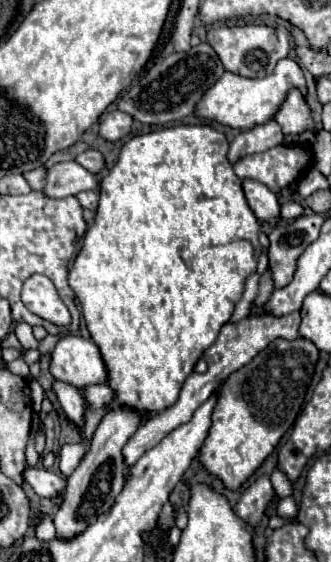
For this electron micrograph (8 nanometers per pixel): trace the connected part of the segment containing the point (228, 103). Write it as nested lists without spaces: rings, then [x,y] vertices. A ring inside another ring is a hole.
[[[283,58],[279,60],[275,72],[271,76],[265,78],[245,78],[233,72],[225,72],[197,102],[195,106],[195,116],[203,118],[203,120],[213,120],[219,122],[223,126],[229,128],[237,128],[237,130],[245,130],[245,128],[253,128],[255,124],[265,124],[267,120],[273,118],[273,114],[279,110],[281,102],[285,100],[289,88],[299,88],[303,94],[307,94],[307,86],[305,86],[305,76],[303,70],[299,68],[299,64],[293,58]]]

